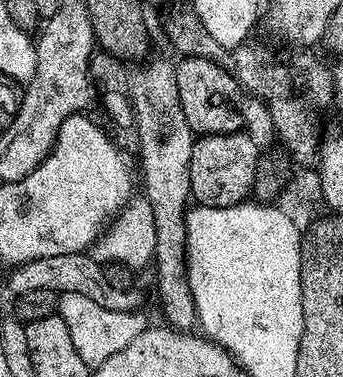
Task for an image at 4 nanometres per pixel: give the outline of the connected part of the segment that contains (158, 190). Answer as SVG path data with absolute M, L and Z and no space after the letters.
M161 60L147 72L134 73L127 85L137 127L137 154L141 158L143 184L149 215L155 221L153 267L157 274L157 294L163 304L164 320L178 331L192 331L197 324L197 307L191 294L186 246L186 214L192 197L190 160L195 133L187 126L171 64Z

